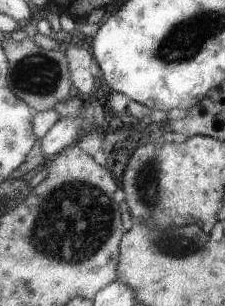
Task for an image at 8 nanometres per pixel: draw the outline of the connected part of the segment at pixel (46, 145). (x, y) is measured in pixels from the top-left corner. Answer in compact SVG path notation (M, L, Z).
M81 115L75 117L61 117L41 138L37 140L41 156L53 157L62 148L76 143L81 131L79 129Z

